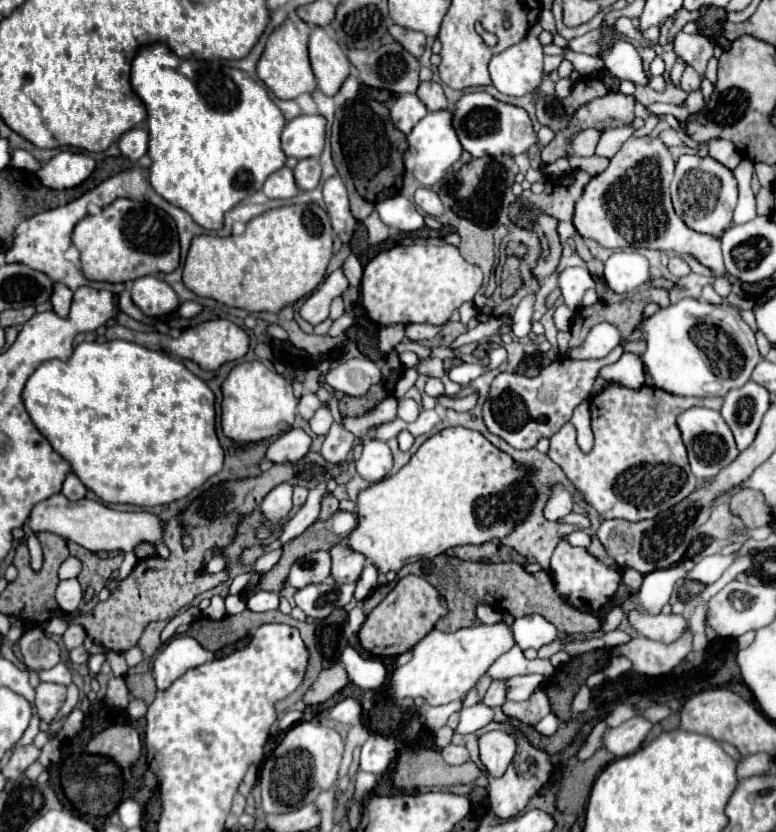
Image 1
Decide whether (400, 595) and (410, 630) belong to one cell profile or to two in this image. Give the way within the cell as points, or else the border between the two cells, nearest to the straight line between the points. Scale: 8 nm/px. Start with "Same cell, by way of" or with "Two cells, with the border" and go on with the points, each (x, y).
Same cell, by way of (414, 626)

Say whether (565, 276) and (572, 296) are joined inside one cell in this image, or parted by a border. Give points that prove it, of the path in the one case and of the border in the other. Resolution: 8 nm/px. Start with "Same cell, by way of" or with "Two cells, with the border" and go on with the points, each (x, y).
Same cell, by way of (567, 286)

